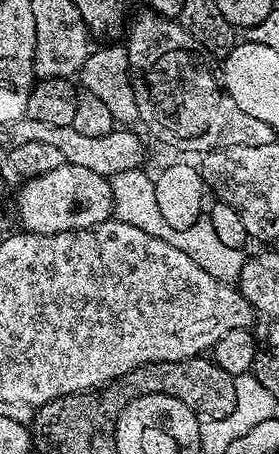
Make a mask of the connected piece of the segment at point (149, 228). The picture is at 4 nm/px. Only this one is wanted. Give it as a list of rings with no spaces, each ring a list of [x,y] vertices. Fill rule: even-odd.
[[[125,169],[125,173],[110,176],[113,205],[115,206],[114,218],[125,225],[145,229],[145,233],[149,233],[161,241],[169,241],[169,245],[189,253],[189,257],[193,257],[193,261],[197,261],[197,265],[201,265],[201,269],[205,269],[205,273],[209,273],[209,277],[217,277],[217,281],[222,283],[234,284],[243,268],[244,252],[220,242],[220,238],[216,236],[207,217],[203,217],[203,227],[195,227],[195,231],[173,229],[173,225],[169,225],[165,221],[165,217],[161,217],[161,208],[157,206],[155,184],[149,175],[147,179],[145,172],[146,170],[143,169]]]

